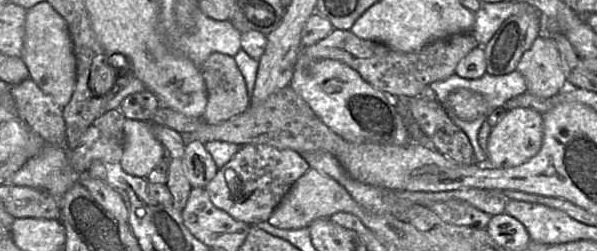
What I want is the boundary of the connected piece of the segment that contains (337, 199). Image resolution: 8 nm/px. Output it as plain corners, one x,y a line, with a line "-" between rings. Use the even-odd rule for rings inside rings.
311,167
295,181
270,215
268,222
282,229
300,229
308,227
316,219
329,218
332,214
340,211
358,216
377,235
381,229
388,229
388,220
398,219
390,212
371,212
365,209
337,180

